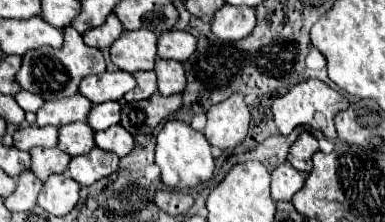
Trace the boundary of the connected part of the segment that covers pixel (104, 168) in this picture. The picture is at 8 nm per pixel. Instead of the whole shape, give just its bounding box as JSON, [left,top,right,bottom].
[67,147,119,185]

